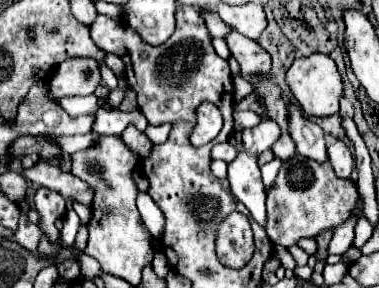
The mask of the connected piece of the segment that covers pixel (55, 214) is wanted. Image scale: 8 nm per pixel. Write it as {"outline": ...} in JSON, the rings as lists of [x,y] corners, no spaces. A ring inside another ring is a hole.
{"outline":[[[40,188],[36,192],[36,210],[42,216],[44,232],[48,232],[50,240],[56,242],[58,240],[58,230],[56,230],[54,222],[66,214],[66,198],[56,190]]]}

